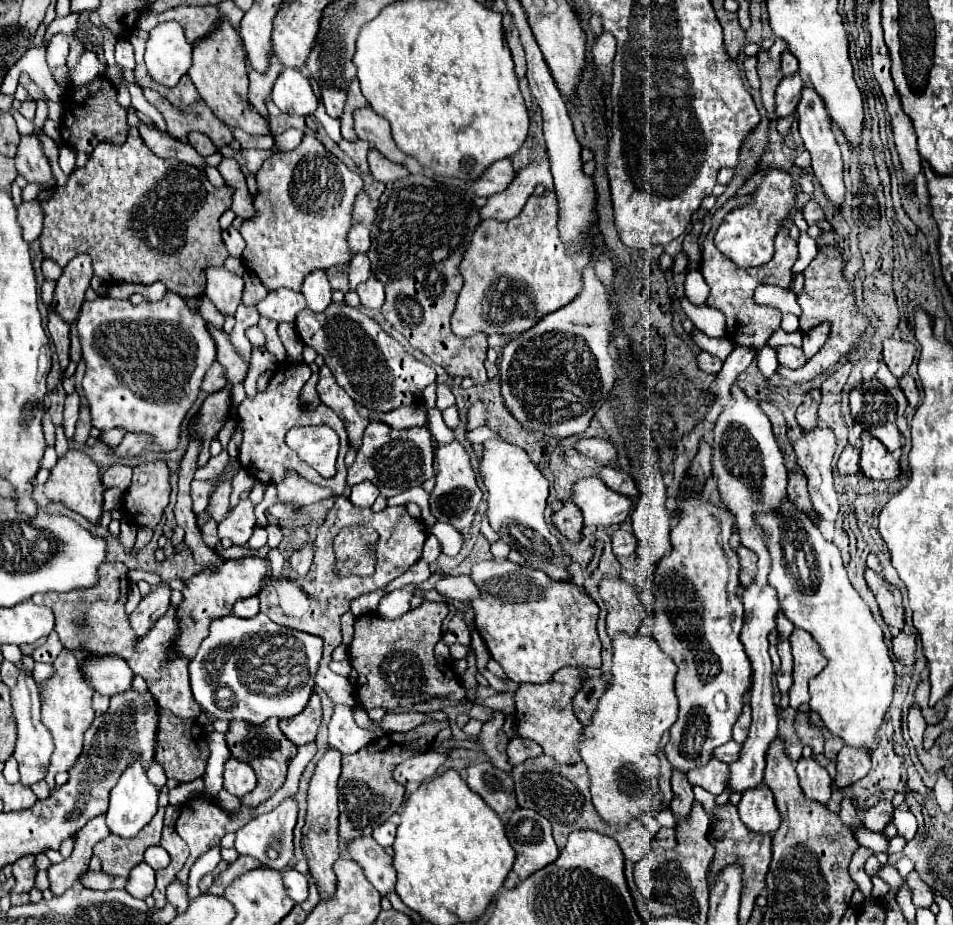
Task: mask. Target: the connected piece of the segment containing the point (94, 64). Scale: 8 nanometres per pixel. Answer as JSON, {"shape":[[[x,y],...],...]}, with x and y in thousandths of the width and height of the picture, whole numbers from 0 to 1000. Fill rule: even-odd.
{"shape":[[[92,55],[84,62],[78,79],[71,79],[71,94],[80,94],[80,92],[88,92],[97,85],[103,83],[103,79],[109,79],[109,70],[107,66],[101,62],[99,55]]]}

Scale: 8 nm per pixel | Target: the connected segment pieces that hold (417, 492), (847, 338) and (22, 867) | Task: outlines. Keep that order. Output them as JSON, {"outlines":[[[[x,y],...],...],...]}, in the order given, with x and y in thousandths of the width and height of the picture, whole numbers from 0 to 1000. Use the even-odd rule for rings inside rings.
{"outlines":[[[[441,525],[431,526],[426,531],[406,539],[407,547],[419,547],[424,546],[428,543],[434,543],[441,547],[442,561],[448,569],[453,569],[458,565],[458,560],[452,556],[451,534],[448,534]]],[[[879,267],[858,271],[858,276],[844,291],[842,297],[844,297],[844,312],[837,319],[837,330],[842,334],[842,343],[839,343],[842,358],[846,358],[863,347],[873,347],[873,356],[871,356],[867,373],[844,397],[829,399],[818,395],[816,403],[823,410],[829,410],[831,414],[846,414],[846,412],[854,410],[856,405],[871,401],[871,397],[875,397],[881,386],[886,386],[888,382],[892,382],[896,377],[896,373],[907,364],[907,358],[911,354],[911,347],[907,341],[900,338],[898,328],[896,328],[896,319],[886,302],[886,284],[884,284],[884,276],[881,276]],[[871,299],[873,299],[873,304],[871,304]]],[[[27,924],[23,929],[19,929],[13,935],[13,946],[17,950],[13,965],[29,965],[36,959],[36,948],[38,948],[38,926],[36,924]]]]}

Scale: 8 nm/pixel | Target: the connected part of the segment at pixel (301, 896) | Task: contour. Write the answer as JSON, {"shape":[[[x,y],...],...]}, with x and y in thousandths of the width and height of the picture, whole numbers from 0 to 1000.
{"shape":[[[300,939],[300,942],[296,942],[296,948],[298,948],[300,963],[308,972],[308,976],[321,974],[321,970],[323,970],[323,946],[313,944],[311,939]]]}

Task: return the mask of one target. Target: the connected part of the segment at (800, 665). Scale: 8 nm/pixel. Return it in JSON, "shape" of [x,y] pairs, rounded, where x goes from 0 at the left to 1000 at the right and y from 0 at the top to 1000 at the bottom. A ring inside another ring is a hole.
{"shape":[[[833,680],[829,686],[829,697],[831,697],[831,715],[833,715],[833,738],[827,747],[829,754],[829,764],[833,769],[837,769],[837,764],[842,760],[850,758],[850,749],[848,749],[848,736],[850,732],[858,730],[865,719],[867,719],[867,710],[863,708],[860,699],[856,693],[852,693],[850,684],[846,684],[844,680]]]}

